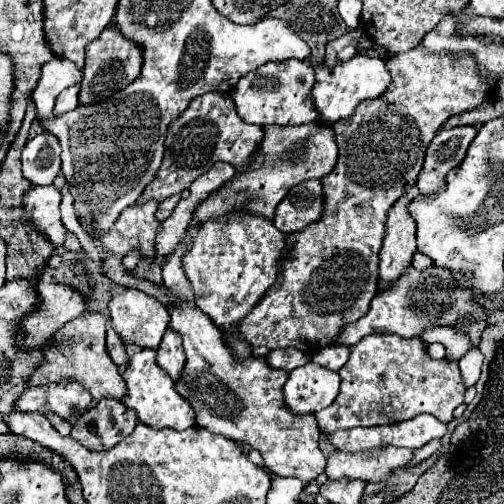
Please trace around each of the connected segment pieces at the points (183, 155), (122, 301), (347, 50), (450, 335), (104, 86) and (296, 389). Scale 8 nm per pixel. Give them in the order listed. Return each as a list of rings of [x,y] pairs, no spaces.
[[[203,94],[195,98],[185,110],[181,120],[169,124],[167,140],[165,140],[165,156],[157,178],[145,188],[145,194],[137,202],[145,202],[145,198],[153,198],[163,202],[173,194],[181,194],[189,184],[205,174],[217,160],[231,162],[237,172],[251,158],[253,150],[257,150],[261,142],[263,128],[255,124],[247,124],[239,118],[235,110],[235,102],[229,94]]]
[[[127,288],[121,296],[115,296],[109,302],[109,312],[111,312],[111,326],[121,336],[121,340],[125,344],[135,344],[139,348],[157,348],[169,326],[167,308],[163,308],[163,304],[155,296],[149,296],[135,288]]]
[[[359,26],[355,30],[349,30],[341,38],[335,38],[333,42],[327,42],[325,60],[329,62],[329,66],[333,66],[333,62],[337,62],[337,60],[349,60],[349,58],[353,58],[353,54],[359,52],[357,48],[359,48],[359,40],[361,40],[363,34],[367,34],[367,32]]]
[[[437,326],[435,330],[427,330],[421,336],[421,340],[423,342],[441,342],[447,350],[447,354],[445,354],[447,362],[459,362],[473,348],[469,334],[459,332],[455,328],[439,328]]]
[[[113,24],[107,26],[107,30],[101,32],[97,40],[93,40],[85,50],[85,66],[83,66],[83,80],[79,90],[79,104],[97,104],[115,92],[129,86],[137,74],[141,72],[141,48],[135,42],[129,42]]]
[[[307,362],[289,372],[283,386],[285,406],[293,414],[315,414],[333,404],[339,394],[339,374]]]

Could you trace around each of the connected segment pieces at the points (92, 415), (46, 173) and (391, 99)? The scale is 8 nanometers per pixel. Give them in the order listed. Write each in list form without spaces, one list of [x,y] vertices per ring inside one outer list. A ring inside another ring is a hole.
[[[101,398],[91,410],[77,418],[71,430],[71,438],[83,444],[87,450],[109,450],[125,440],[137,426],[137,414],[125,404],[109,398]]]
[[[49,132],[37,134],[25,144],[21,152],[21,164],[23,164],[23,176],[31,184],[39,186],[53,184],[55,176],[61,170],[59,140]]]
[[[413,48],[405,54],[393,54],[389,60],[393,86],[375,102],[361,102],[353,118],[335,122],[333,132],[339,146],[339,158],[323,182],[323,214],[317,222],[285,236],[285,248],[279,258],[279,274],[261,302],[239,322],[237,332],[253,348],[297,348],[309,356],[325,346],[339,344],[341,330],[361,318],[379,288],[379,250],[385,236],[387,210],[415,182],[423,168],[427,144],[439,126],[453,114],[477,108],[489,96],[493,84],[487,84],[475,70],[475,60],[465,56],[453,62],[447,56],[429,54]]]

